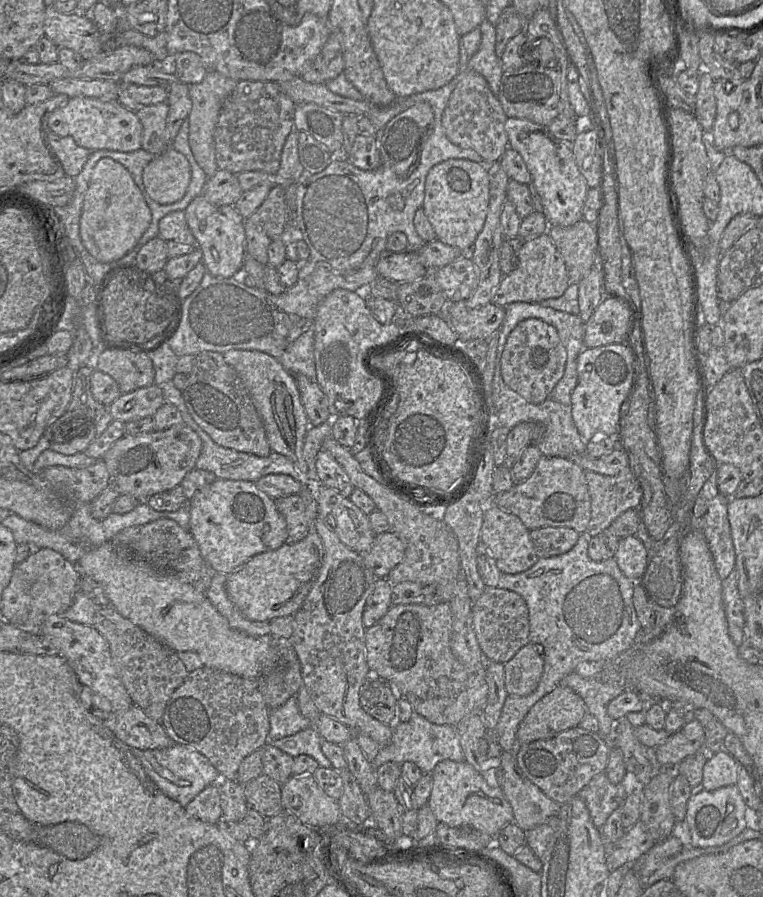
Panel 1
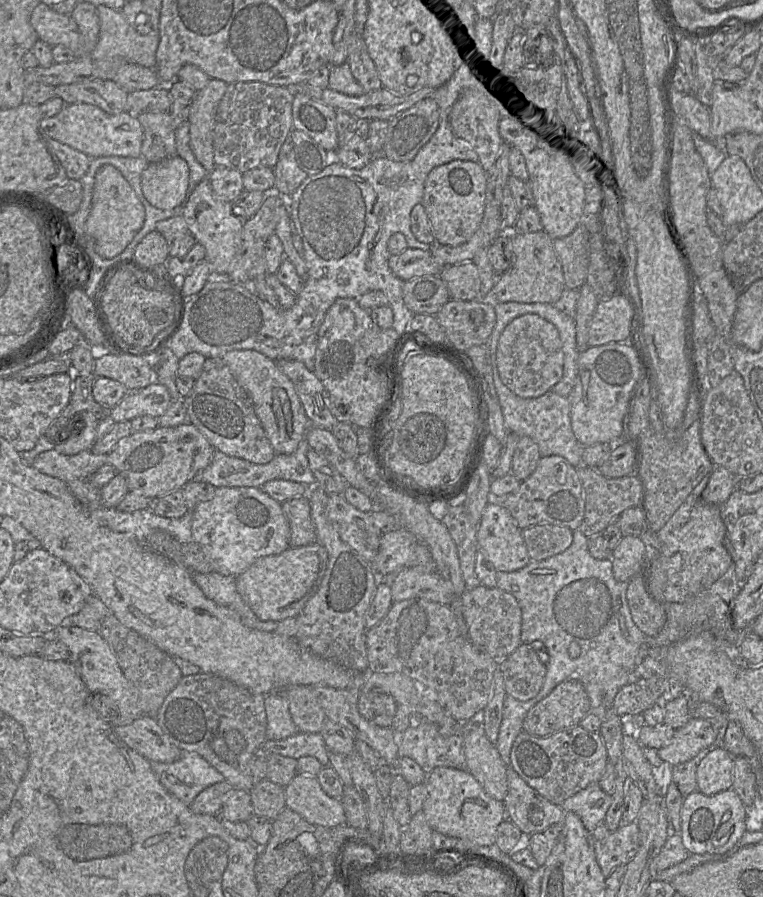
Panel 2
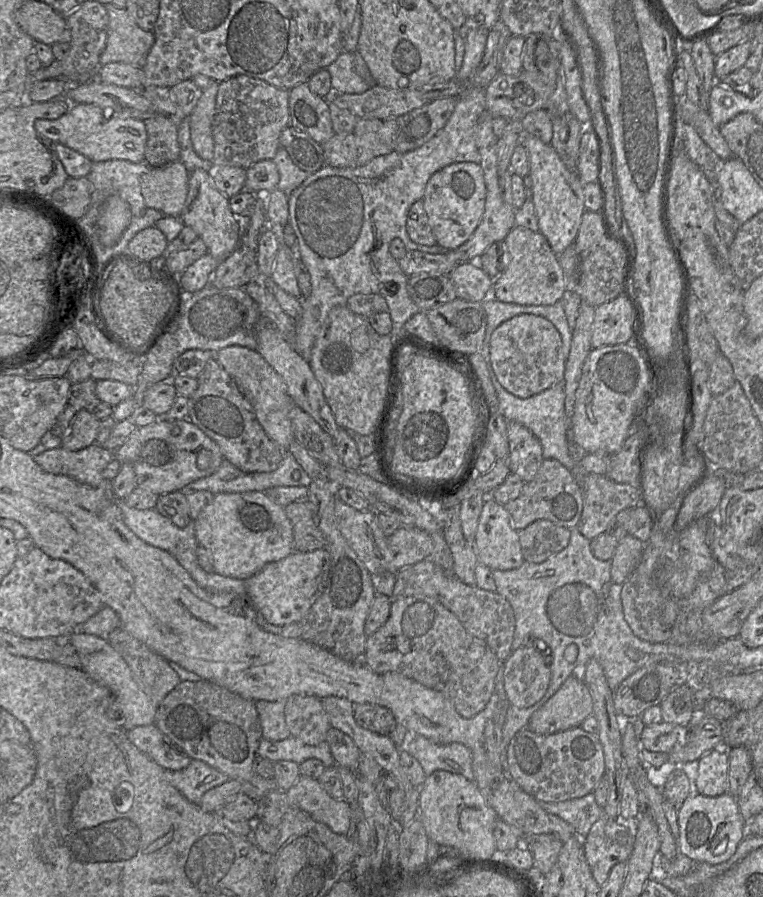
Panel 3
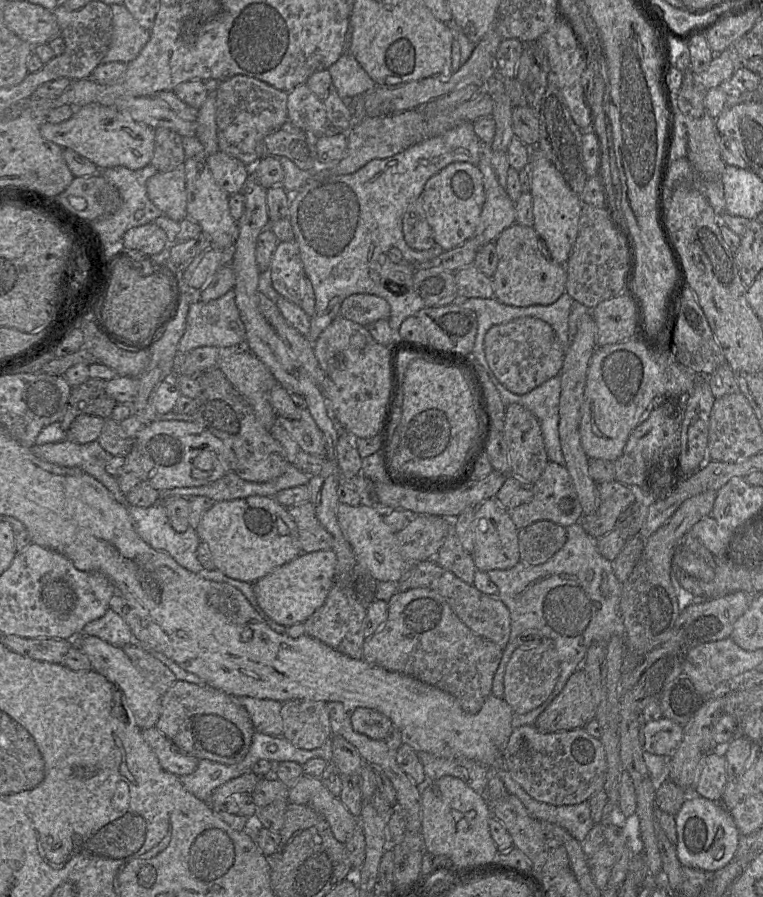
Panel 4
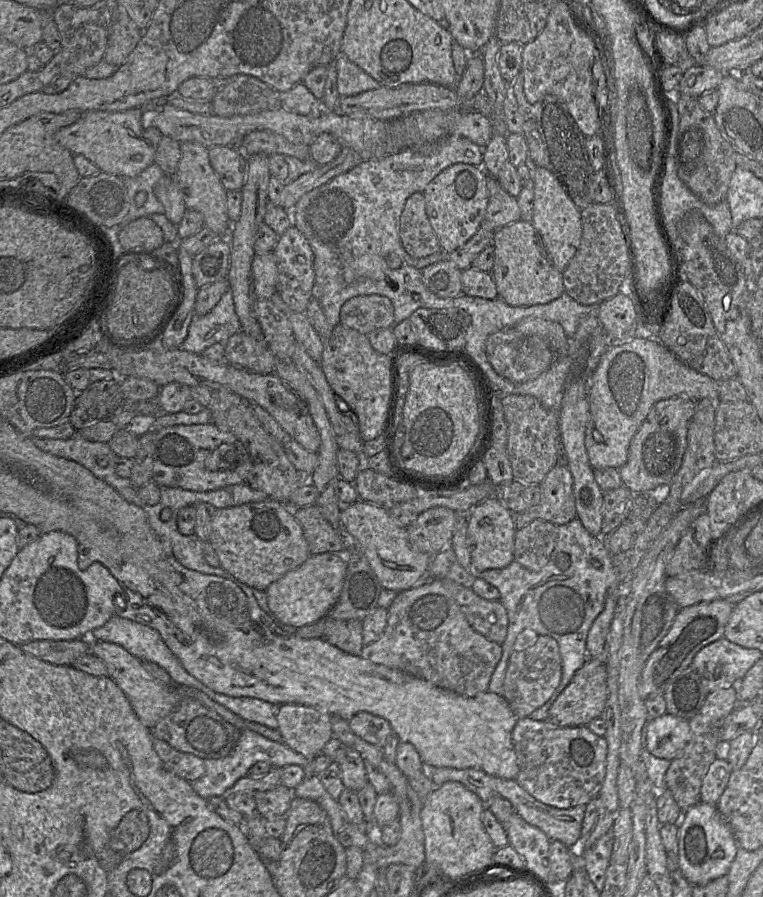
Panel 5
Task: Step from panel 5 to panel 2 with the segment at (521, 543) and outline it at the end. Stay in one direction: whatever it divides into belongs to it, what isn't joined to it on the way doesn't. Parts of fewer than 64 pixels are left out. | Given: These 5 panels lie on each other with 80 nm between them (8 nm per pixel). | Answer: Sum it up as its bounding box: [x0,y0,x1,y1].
[522,524,573,561]

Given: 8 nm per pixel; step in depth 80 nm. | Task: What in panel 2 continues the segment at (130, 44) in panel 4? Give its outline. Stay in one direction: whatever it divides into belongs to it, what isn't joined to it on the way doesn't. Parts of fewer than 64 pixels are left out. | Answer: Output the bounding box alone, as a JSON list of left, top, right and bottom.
[91,4,160,68]

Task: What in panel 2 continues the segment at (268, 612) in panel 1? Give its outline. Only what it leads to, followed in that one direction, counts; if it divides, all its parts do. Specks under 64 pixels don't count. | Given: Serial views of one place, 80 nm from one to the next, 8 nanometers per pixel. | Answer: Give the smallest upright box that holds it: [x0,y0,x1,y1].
[235,541,327,622]

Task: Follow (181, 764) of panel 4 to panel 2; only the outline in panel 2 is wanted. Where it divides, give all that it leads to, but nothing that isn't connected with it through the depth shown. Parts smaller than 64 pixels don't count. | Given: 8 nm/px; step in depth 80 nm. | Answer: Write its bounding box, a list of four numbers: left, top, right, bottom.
[115,715,181,763]

